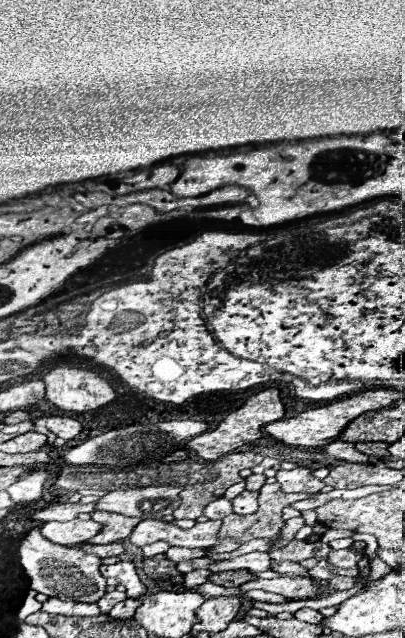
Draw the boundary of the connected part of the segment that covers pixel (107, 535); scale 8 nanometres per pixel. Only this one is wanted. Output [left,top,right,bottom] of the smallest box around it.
[90,510,140,544]

